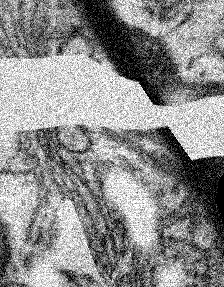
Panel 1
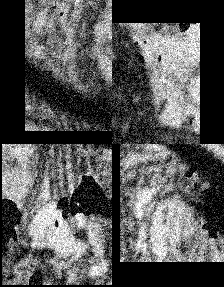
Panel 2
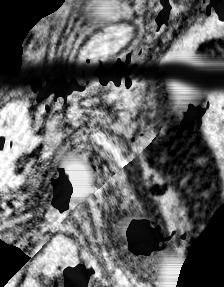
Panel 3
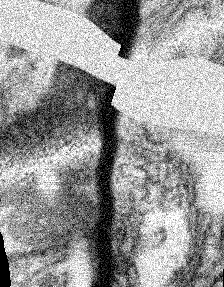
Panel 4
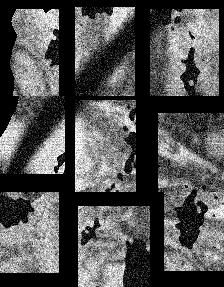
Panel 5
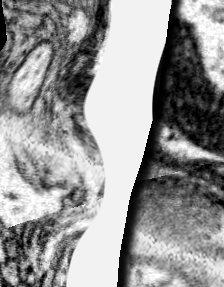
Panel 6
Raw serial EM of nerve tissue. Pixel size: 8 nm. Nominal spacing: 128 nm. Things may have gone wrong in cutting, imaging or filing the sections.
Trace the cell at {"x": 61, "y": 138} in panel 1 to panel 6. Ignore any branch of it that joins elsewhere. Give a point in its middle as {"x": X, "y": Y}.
{"x": 28, "y": 78}

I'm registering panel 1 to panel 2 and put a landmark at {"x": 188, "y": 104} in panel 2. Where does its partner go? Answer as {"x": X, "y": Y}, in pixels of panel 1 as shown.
{"x": 210, "y": 61}

